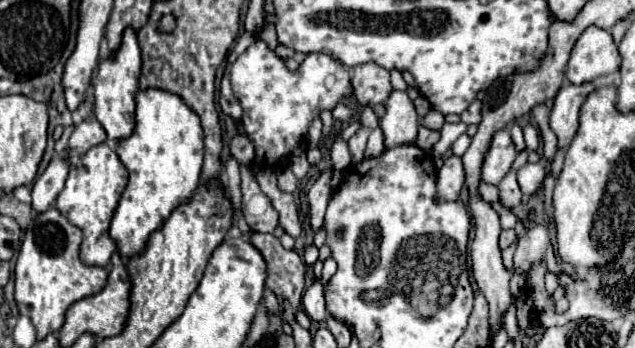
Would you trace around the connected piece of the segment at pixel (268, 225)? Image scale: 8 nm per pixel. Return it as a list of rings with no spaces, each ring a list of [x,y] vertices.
[[[241,164],[241,212],[253,232],[273,232],[279,224],[279,214],[271,200],[261,192],[253,170]]]

